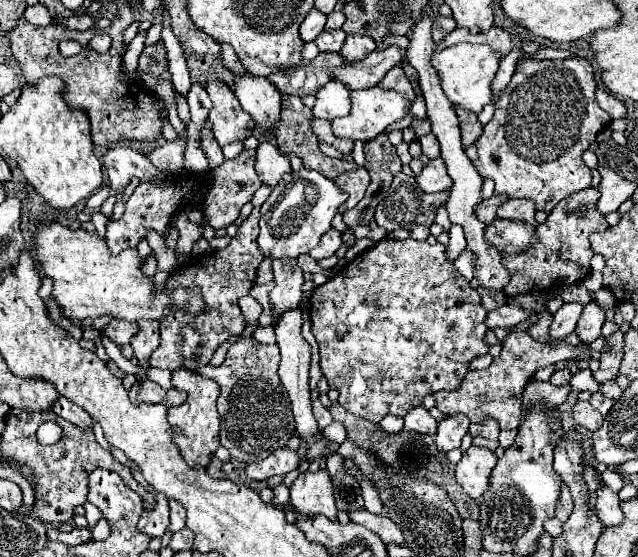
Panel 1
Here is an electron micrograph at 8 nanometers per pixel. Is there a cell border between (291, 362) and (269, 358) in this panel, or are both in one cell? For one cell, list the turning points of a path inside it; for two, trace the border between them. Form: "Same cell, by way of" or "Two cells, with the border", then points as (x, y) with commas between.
Two cells, with the border (277, 345), (281, 356), (278, 372), (292, 403), (297, 435)

